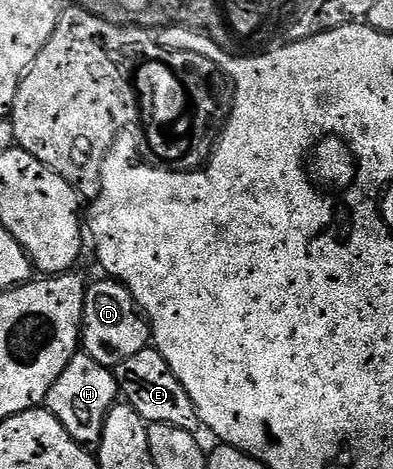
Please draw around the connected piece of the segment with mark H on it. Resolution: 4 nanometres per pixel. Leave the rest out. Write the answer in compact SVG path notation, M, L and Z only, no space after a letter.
M81 350L71 358L71 362L67 362L67 370L59 374L55 386L51 386L44 407L61 423L63 430L67 430L71 438L75 438L75 442L96 446L101 443L107 414L118 400L119 389L114 369L95 362L95 358Z

